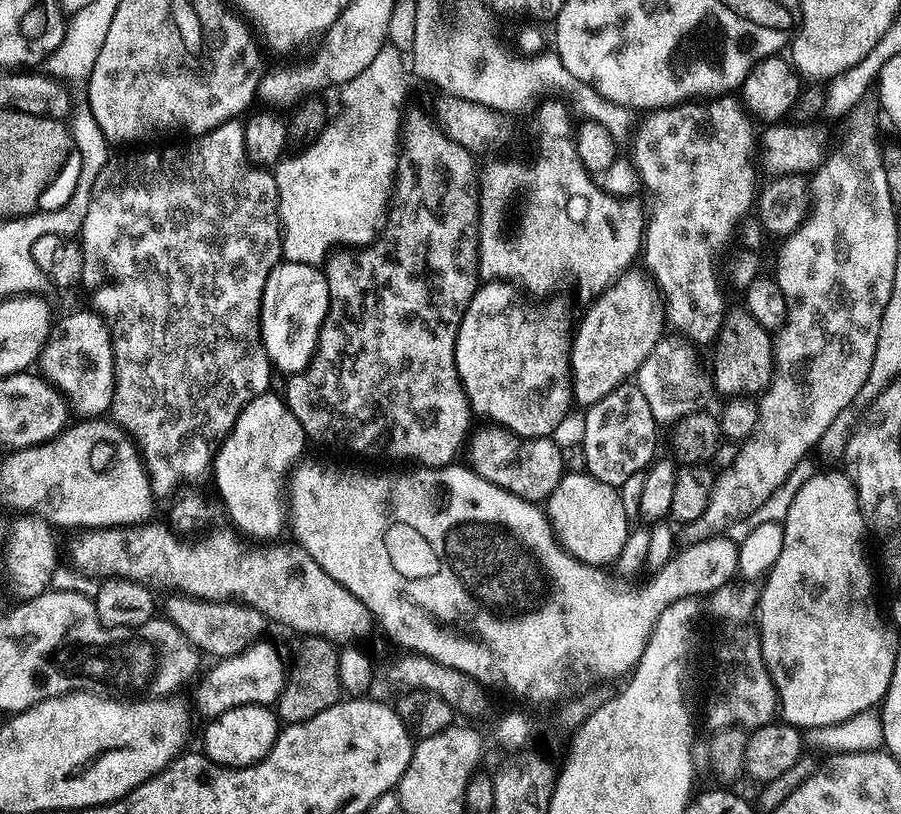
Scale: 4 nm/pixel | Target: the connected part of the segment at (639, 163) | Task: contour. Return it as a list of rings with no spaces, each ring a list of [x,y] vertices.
[[[729,94],[719,98],[708,98],[703,102],[689,102],[686,104],[675,104],[670,108],[658,108],[647,113],[648,116],[643,118],[639,125],[638,131],[635,133],[634,139],[631,141],[632,153],[630,158],[640,171],[640,178],[645,189],[656,195],[656,209],[650,212],[644,230],[644,242],[642,245],[642,261],[643,267],[647,269],[657,287],[660,289],[664,297],[664,306],[666,309],[666,320],[669,325],[672,324],[676,328],[682,328],[686,332],[693,332],[696,336],[715,337],[720,327],[720,317],[726,311],[726,303],[724,304],[724,296],[720,293],[720,284],[716,281],[716,268],[712,265],[712,248],[708,244],[724,244],[732,236],[732,230],[736,226],[740,215],[743,212],[751,213],[754,208],[754,201],[758,196],[758,183],[756,184],[756,174],[752,170],[752,164],[748,161],[748,155],[754,152],[754,132],[752,136],[752,124],[743,103],[735,95]]]

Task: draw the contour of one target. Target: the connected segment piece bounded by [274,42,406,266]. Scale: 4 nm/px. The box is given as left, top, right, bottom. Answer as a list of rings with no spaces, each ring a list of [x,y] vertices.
[[[392,42],[385,43],[384,48],[378,50],[374,62],[370,62],[370,66],[366,66],[366,70],[358,74],[358,78],[346,82],[339,89],[344,109],[337,114],[336,121],[334,116],[331,122],[325,123],[321,127],[325,128],[321,130],[320,137],[316,141],[313,139],[302,150],[305,152],[298,156],[289,155],[275,165],[280,210],[286,225],[282,232],[284,250],[290,250],[290,254],[298,258],[298,263],[318,266],[318,258],[327,260],[332,250],[330,248],[336,242],[367,246],[376,239],[394,183],[398,139],[402,126],[400,103],[404,100],[404,68],[406,72],[405,53],[403,56]]]

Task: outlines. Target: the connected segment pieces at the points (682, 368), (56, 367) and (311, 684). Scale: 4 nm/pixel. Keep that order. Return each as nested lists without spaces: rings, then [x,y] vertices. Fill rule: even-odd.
[[[661,338],[654,346],[654,350],[650,350],[650,354],[646,358],[646,362],[642,362],[642,366],[637,370],[634,377],[634,383],[640,387],[646,402],[650,405],[650,414],[654,414],[657,425],[671,426],[690,412],[697,411],[701,407],[700,404],[708,395],[714,392],[714,376],[711,371],[704,369],[704,364],[700,361],[700,356],[687,344],[684,340],[668,340],[669,338]]]
[[[91,310],[72,312],[55,321],[40,352],[39,375],[53,384],[80,418],[100,418],[111,409],[114,394],[114,354],[108,323]]]
[[[304,636],[300,649],[296,652],[296,661],[291,661],[287,684],[274,704],[274,711],[285,725],[306,722],[314,718],[314,714],[322,714],[322,710],[330,710],[330,706],[340,703],[342,689],[338,678],[337,645],[331,644],[326,638]]]

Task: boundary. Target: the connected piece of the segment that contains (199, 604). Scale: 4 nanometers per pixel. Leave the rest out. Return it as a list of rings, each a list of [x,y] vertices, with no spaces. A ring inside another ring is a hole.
[[[169,597],[166,606],[167,619],[197,651],[208,653],[212,658],[224,659],[244,652],[256,640],[263,637],[262,628],[269,627],[270,622],[260,611],[244,604],[229,601],[195,600],[192,597]]]

